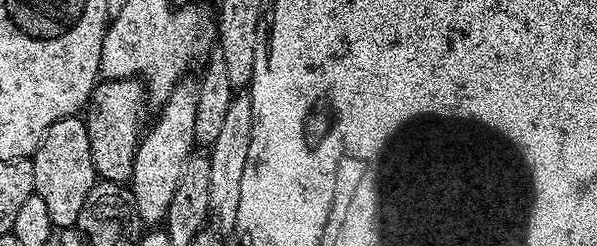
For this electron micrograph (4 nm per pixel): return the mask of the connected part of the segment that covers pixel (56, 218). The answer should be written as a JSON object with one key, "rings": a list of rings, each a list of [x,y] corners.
{"rings":[[[72,115],[55,121],[47,129],[45,139],[31,160],[33,165],[33,190],[47,205],[54,228],[72,227],[77,222],[83,203],[98,181],[97,170],[91,161],[91,141],[87,141],[84,118]]]}

